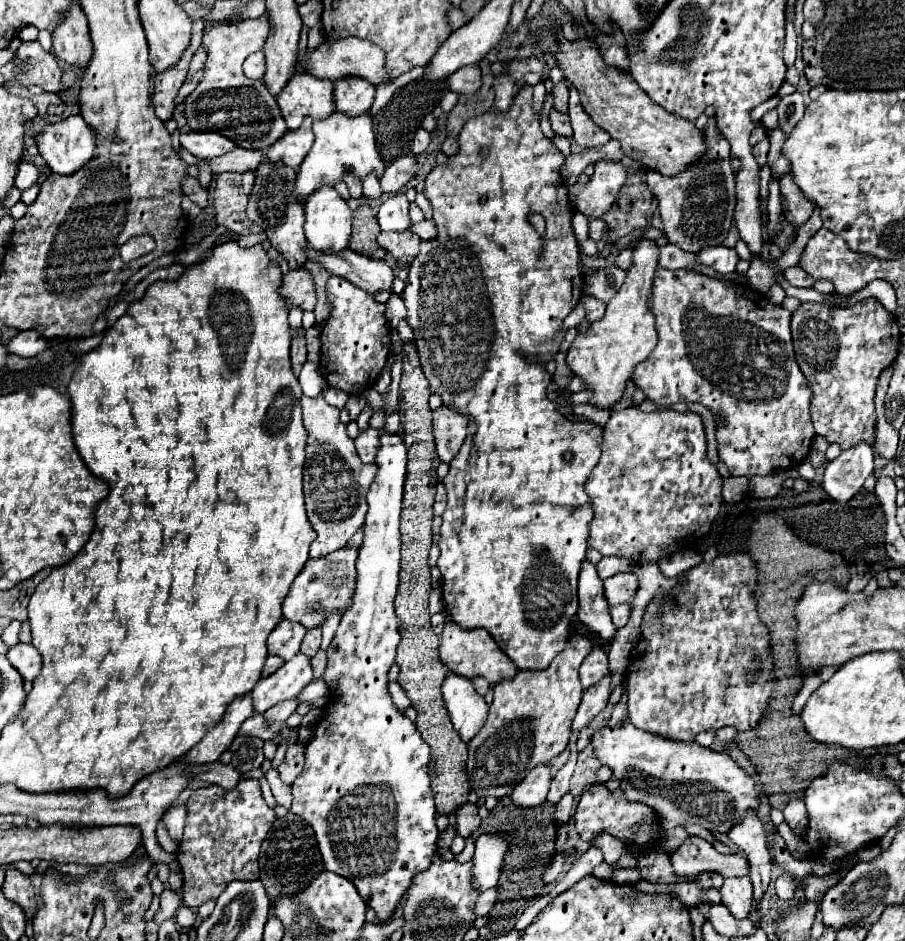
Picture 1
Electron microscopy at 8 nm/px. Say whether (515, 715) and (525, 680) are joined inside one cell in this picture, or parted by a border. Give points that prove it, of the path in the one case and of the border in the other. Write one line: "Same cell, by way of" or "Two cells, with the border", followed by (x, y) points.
Same cell, by way of (523, 699)

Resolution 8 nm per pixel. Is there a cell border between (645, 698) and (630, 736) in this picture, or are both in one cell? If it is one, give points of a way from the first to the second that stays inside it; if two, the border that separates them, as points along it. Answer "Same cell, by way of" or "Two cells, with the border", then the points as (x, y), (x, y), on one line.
Two cells, with the border (625, 694), (627, 694), (629, 720), (637, 728), (655, 734), (664, 734), (665, 736), (672, 738), (673, 740), (694, 741)

